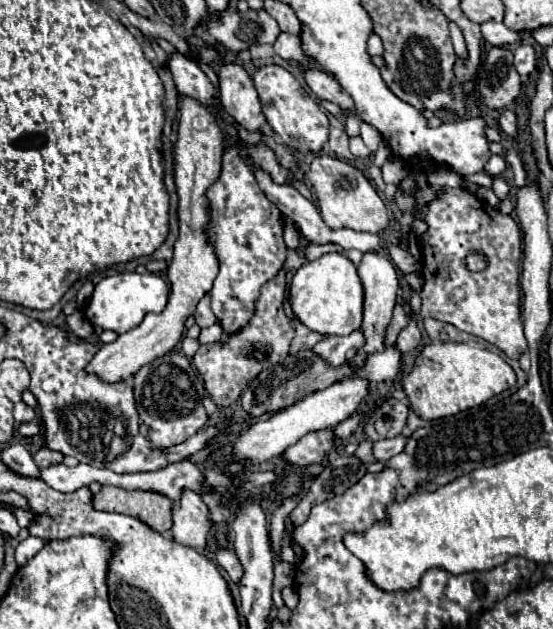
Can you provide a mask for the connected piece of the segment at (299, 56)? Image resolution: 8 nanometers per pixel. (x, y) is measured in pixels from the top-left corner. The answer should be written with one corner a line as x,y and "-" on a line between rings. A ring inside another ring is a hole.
280,33
278,35
278,39
276,39
276,43
274,43
274,49
276,49
276,53
282,57
282,59
294,59
294,61
298,61
302,67
308,67
310,65
310,61
308,61
308,57
302,53
302,49
300,49
300,37
298,35
290,35
290,33

